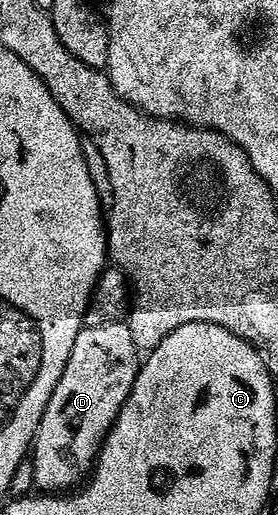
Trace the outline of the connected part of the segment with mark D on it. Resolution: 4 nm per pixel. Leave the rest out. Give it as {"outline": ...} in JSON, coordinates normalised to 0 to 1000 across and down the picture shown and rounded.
{"outline":[[[442,619],[291,637],[281,656],[266,656],[252,695],[237,695],[223,734],[209,734],[209,750],[194,750],[180,781],[165,781],[129,849],[115,852],[108,891],[122,905],[122,942],[147,957],[216,959],[270,950],[327,918],[360,864],[439,796],[507,705],[507,685],[482,672],[482,656],[468,656],[468,641]]]}

